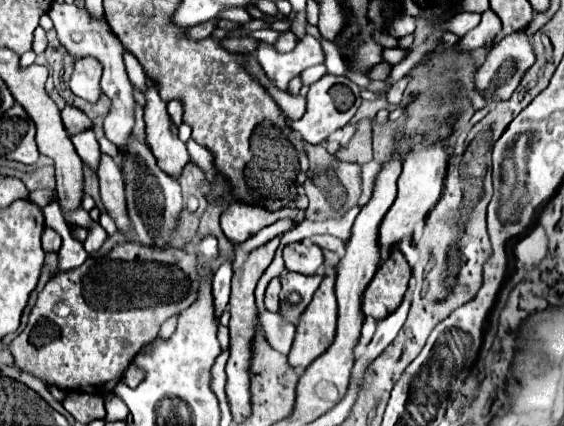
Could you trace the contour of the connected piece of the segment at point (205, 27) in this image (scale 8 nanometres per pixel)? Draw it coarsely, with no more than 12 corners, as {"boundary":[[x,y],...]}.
{"boundary":[[218,18],[192,26],[190,38],[206,38],[216,30]]}

